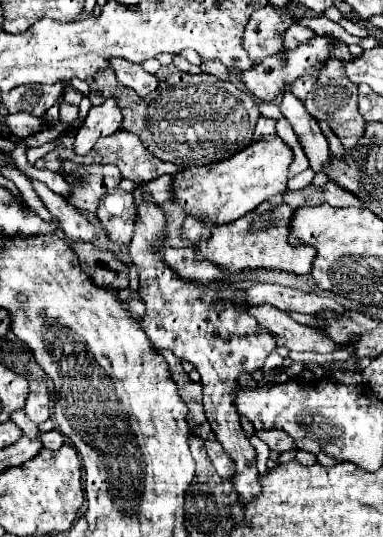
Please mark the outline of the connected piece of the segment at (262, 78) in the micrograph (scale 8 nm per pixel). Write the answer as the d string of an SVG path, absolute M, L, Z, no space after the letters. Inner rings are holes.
M317 35L317 37L309 39L307 43L301 43L295 51L289 51L285 61L281 61L281 55L269 57L269 61L265 61L265 65L257 65L247 71L241 71L239 77L247 85L247 89L255 95L257 101L275 101L277 95L283 93L285 85L291 85L299 75L305 75L305 73L311 75L315 71L321 71L329 57L329 51L331 51L331 43L325 37Z

